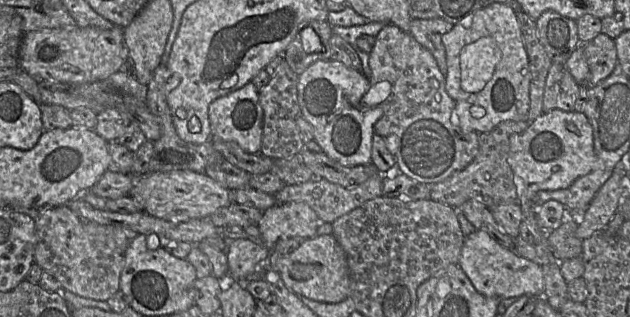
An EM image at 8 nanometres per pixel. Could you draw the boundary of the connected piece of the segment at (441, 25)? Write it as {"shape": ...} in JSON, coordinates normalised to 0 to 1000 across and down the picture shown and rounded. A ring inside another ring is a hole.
{"shape":[[[695,54],[689,60],[652,60],[649,85],[649,101],[660,129],[689,177],[705,243],[710,227],[710,202],[702,114],[713,101],[719,82],[721,76]]]}

